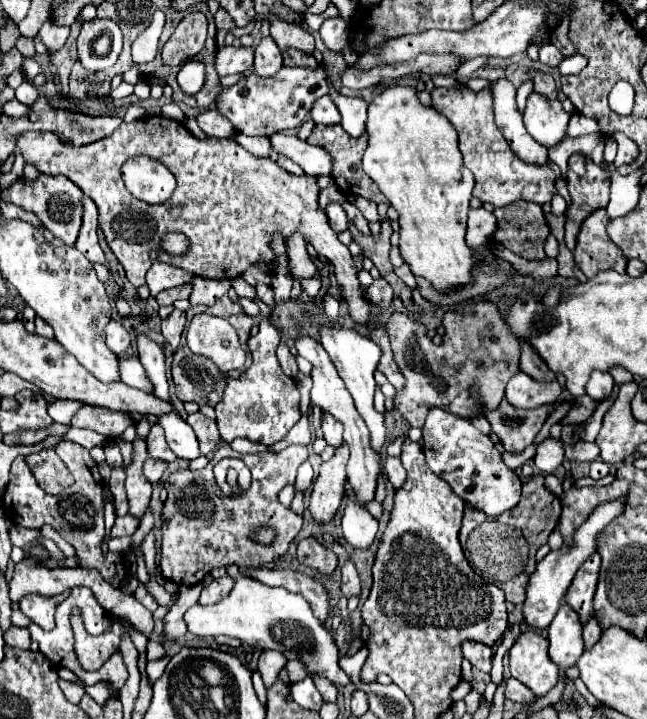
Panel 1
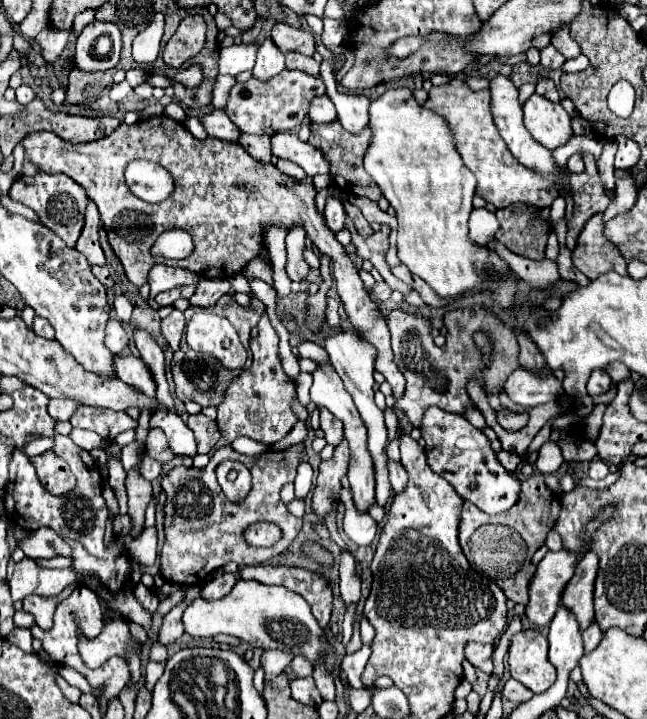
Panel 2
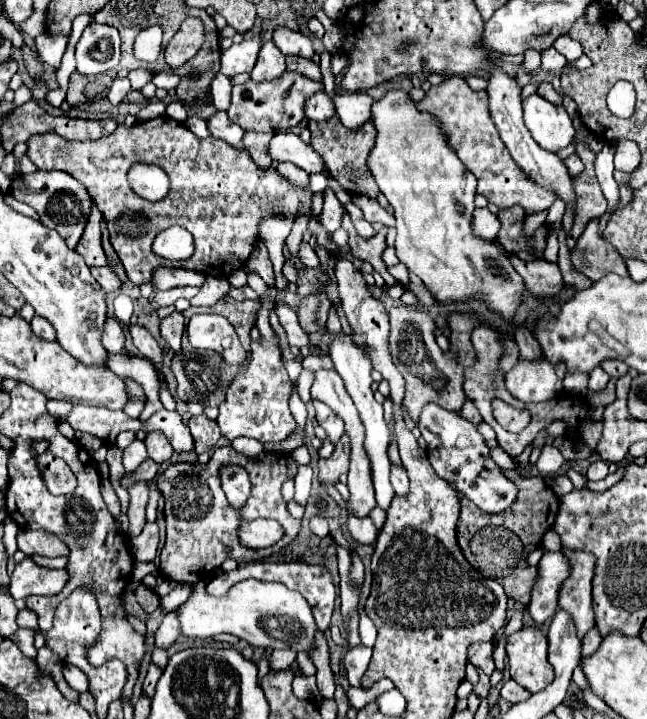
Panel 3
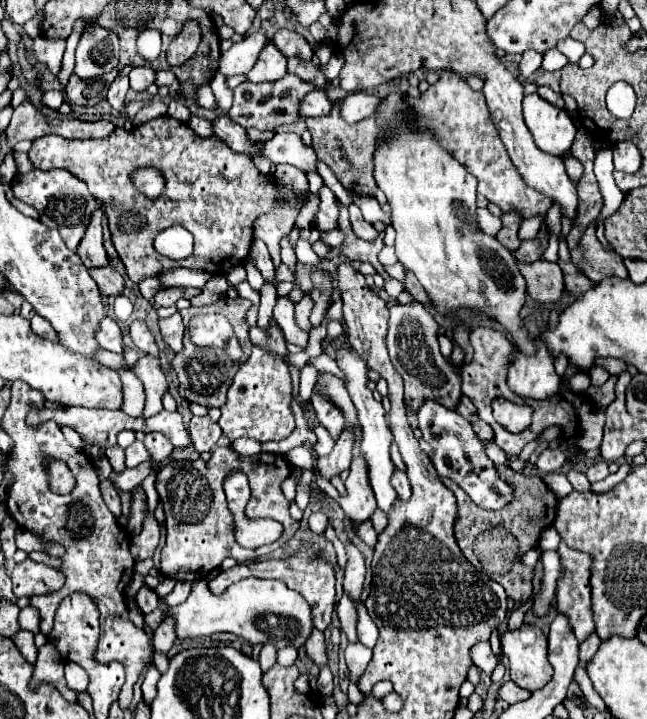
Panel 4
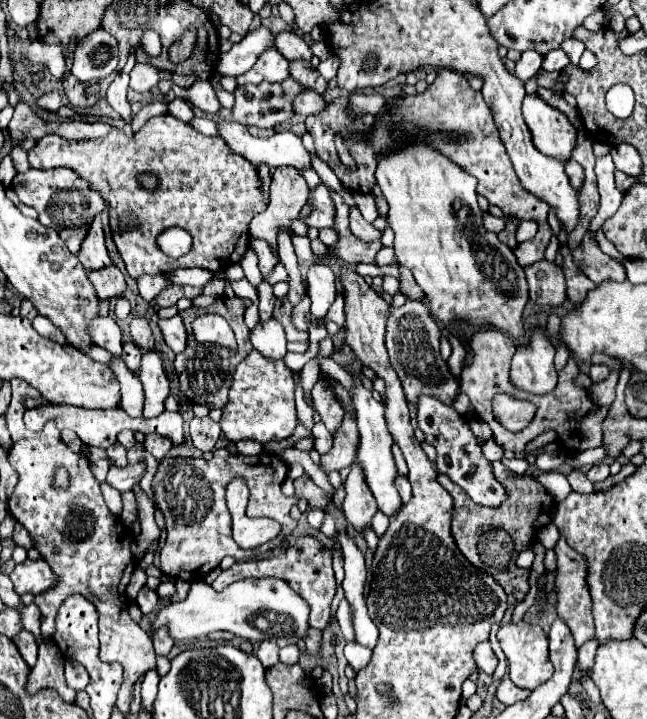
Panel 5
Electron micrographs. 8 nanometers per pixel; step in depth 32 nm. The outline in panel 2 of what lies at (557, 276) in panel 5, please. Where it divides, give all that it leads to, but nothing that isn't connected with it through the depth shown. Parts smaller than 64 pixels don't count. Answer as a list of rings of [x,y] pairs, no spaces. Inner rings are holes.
[[[494,240],[490,244],[496,254],[500,254],[508,264],[510,268],[520,276],[524,278],[526,282],[530,282],[534,288],[544,288],[548,286],[550,282],[556,282],[560,278],[558,274],[558,266],[554,260],[540,260],[540,262],[534,262],[534,260],[528,260],[528,258],[522,258],[510,250],[506,250],[498,240]]]

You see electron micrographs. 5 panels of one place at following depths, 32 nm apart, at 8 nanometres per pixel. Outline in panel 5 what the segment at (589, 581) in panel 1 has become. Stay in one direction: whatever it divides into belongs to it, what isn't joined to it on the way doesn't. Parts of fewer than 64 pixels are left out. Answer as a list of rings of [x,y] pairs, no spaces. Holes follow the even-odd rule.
[[[560,536],[556,548],[554,548],[556,556],[558,556],[558,576],[556,576],[556,610],[558,616],[562,620],[566,620],[568,628],[574,634],[576,646],[582,646],[586,640],[594,638],[594,622],[592,622],[592,600],[590,600],[590,592],[588,592],[588,560],[586,556],[578,554],[576,550],[568,548],[566,540]]]

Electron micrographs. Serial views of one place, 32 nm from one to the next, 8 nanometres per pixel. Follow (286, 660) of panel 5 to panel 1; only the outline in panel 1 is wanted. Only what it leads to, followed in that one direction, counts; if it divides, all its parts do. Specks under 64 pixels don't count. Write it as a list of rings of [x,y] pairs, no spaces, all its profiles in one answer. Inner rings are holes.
[[[264,650],[258,658],[258,670],[262,674],[262,682],[266,688],[270,688],[270,684],[274,684],[278,672],[284,668],[286,660],[280,652],[276,650]]]

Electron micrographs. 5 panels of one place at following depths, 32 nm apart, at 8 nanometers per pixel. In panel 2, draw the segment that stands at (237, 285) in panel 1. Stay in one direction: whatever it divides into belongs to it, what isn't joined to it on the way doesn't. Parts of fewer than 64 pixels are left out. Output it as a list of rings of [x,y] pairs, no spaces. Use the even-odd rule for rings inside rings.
[[[240,274],[240,276],[232,276],[232,278],[230,278],[230,284],[232,284],[232,288],[234,288],[236,292],[242,292],[242,294],[246,294],[246,296],[252,294],[252,288],[250,288],[248,280],[246,280],[242,274]]]

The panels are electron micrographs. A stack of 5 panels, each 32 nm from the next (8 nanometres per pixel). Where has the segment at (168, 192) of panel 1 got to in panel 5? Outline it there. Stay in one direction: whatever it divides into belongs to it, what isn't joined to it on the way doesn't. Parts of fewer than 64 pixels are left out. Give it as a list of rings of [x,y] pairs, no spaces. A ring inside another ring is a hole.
[[[142,172],[142,174],[138,176],[138,182],[140,182],[140,186],[142,186],[144,190],[148,190],[148,192],[156,192],[156,190],[158,190],[158,178],[156,178],[156,174],[152,174],[152,172]]]

